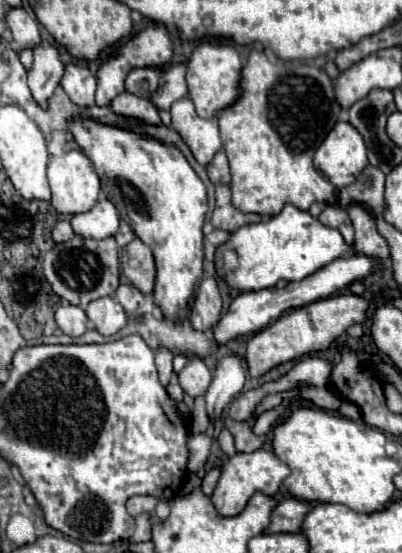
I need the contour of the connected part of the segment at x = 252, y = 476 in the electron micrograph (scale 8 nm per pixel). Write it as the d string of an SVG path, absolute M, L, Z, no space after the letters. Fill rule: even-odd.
M258 449L254 453L236 453L234 457L230 457L224 465L222 465L222 475L220 475L220 481L214 489L214 495L212 495L212 503L216 505L218 513L224 515L224 517L232 517L232 515L238 515L248 499L260 491L264 495L276 495L282 481L290 475L290 469L286 463L282 463L274 451L270 449Z

